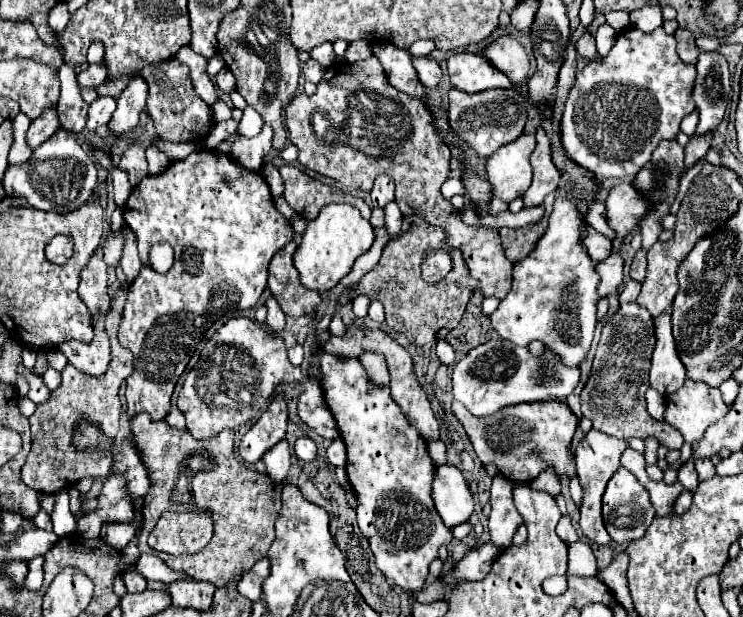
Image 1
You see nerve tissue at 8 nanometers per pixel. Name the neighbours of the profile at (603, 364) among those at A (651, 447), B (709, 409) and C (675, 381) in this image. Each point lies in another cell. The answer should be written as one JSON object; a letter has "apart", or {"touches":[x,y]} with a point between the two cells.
{"A":{"touches":[653,437]},"B":{"touches":[676,429]},"C":{"touches":[652,351]}}

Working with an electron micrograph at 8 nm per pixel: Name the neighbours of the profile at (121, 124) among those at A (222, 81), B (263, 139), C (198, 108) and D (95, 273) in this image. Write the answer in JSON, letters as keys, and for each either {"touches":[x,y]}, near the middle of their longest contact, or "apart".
{"A":"apart","B":"apart","C":{"touches":[148,90]},"D":"apart"}

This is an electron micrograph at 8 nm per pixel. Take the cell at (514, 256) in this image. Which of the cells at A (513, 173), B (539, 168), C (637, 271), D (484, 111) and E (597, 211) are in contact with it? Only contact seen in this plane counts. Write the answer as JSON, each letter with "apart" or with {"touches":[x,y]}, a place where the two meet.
{"A":"apart","B":{"touches":[547,195]},"C":"apart","D":"apart","E":"apart"}

